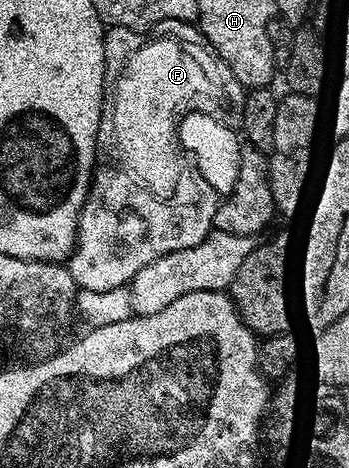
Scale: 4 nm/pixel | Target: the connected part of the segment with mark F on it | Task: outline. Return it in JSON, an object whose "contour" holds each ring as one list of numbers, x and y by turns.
{"contour":[[163,20,160,24,154,24,152,28,146,30,136,30,134,28,116,28,114,26,106,29,103,41,105,42,105,78,103,83,109,95,105,100,105,111,103,120,99,123,99,133,95,143,95,166,91,174,91,189,87,192,87,197,83,203,83,209,79,215,79,225,75,231,75,248,69,257,69,267,71,276,76,285,83,288,89,294,98,294,109,291,113,288,122,288,130,285,131,279,137,274,137,270,145,270,157,258,161,258,170,252,177,250,189,250,189,246,197,246,206,238,207,233,212,231,215,222,215,210,217,207,217,193,205,178,195,169,194,163,185,155,179,146,179,135,177,133,177,118,188,112,200,112,210,116,227,118,227,115,242,117,243,97,245,89,241,82,229,70,229,66,224,60,220,60,210,48,207,47,198,27,194,23,186,20]]}

